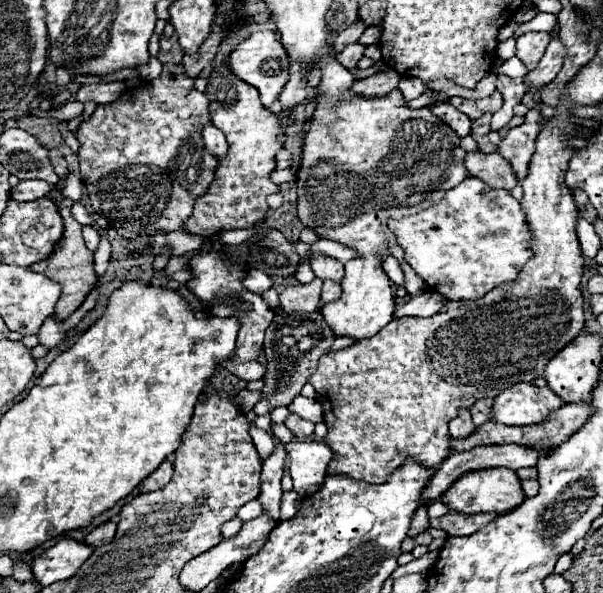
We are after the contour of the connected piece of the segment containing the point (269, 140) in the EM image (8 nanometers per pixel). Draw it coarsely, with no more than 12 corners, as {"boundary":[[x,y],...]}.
{"boundary":[[226,61],[212,71],[210,119],[228,153],[184,229],[248,229],[278,191],[282,123]]}

